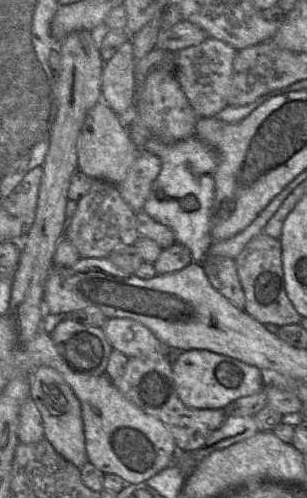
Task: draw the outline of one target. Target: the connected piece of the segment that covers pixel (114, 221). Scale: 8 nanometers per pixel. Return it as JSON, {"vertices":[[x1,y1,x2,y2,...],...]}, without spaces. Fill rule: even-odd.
{"vertices":[[94,179,89,192,78,201,77,211,67,223,66,237,81,256,91,258,107,257,118,247,132,245,139,236,137,214,123,200,118,186,101,179]]}

